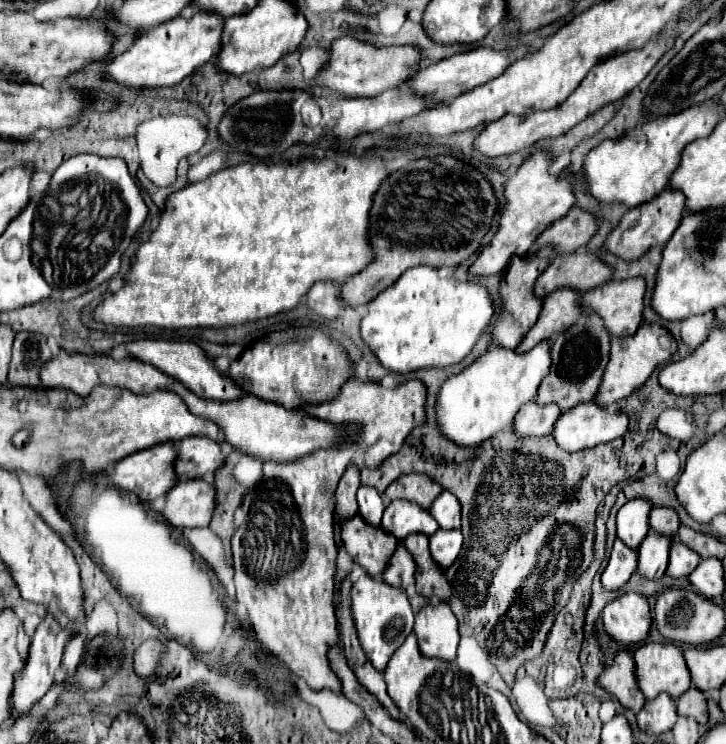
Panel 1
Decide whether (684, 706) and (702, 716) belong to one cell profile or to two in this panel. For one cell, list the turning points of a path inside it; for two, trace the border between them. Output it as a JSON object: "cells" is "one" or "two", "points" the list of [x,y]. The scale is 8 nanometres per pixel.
{"cells":"one","points":[[684,707]]}

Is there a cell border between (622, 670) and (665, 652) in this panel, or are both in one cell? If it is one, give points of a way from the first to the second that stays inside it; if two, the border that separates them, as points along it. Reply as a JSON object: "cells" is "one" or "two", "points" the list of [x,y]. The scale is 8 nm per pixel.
{"cells":"two","points":[[630,649],[633,659],[633,666],[636,668],[637,686],[640,688],[641,694],[644,694],[644,697],[647,700]]}

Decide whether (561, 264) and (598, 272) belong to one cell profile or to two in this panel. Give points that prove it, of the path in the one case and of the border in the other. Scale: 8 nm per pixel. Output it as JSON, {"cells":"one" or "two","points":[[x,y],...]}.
{"cells":"one","points":[[580,265]]}

